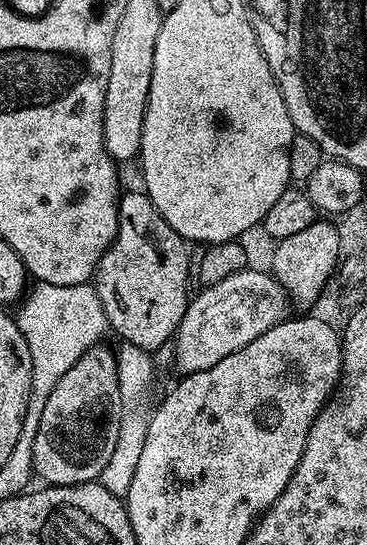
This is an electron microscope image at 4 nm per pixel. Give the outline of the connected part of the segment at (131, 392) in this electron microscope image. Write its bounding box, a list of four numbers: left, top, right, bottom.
[97,343,155,498]

